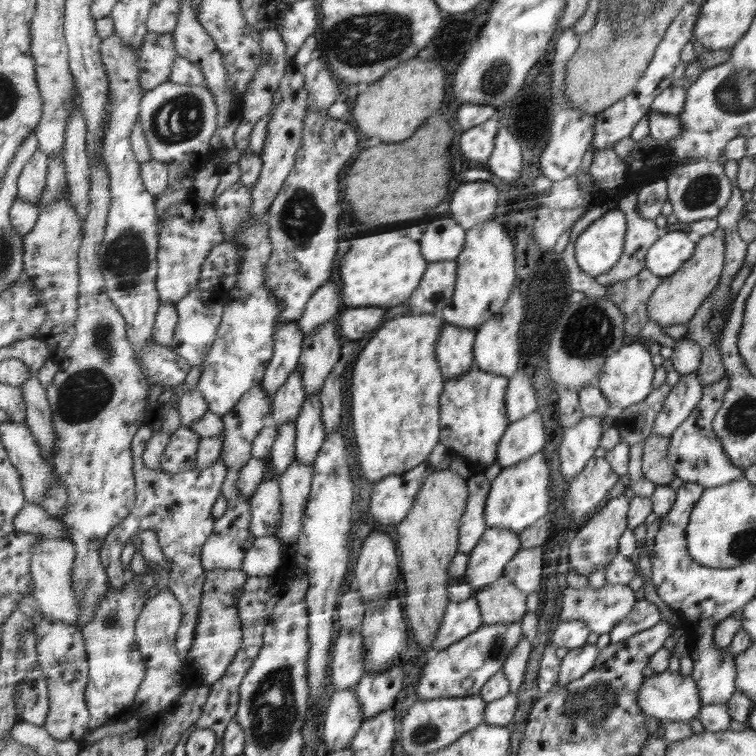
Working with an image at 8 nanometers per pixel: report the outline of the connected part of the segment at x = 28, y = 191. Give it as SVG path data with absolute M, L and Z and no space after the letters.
M40 148L26 165L19 182L19 198L40 205L48 188L50 159L51 156Z

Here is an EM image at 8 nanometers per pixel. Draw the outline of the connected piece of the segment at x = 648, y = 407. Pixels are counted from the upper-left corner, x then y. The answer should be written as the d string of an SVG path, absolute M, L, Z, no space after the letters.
M663 383L653 390L646 400L622 411L614 423L622 443L628 444L629 448L635 444L638 446L652 435L656 415L670 390L671 386Z

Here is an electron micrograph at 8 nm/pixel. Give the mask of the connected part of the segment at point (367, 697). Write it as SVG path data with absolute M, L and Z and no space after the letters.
M392 665L390 669L380 673L366 671L357 682L356 697L360 701L364 719L377 716L382 710L394 704L396 694L402 690L404 680L404 670L400 670L400 666Z

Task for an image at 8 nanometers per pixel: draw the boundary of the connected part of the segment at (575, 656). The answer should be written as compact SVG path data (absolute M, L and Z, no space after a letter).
M586 644L570 649L561 660L560 674L558 674L558 682L556 682L554 690L558 688L558 685L566 685L566 683L574 682L584 676L586 671L594 666L594 661L600 655L600 650L595 644Z

